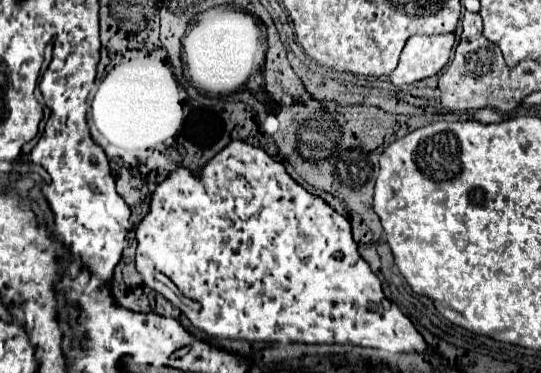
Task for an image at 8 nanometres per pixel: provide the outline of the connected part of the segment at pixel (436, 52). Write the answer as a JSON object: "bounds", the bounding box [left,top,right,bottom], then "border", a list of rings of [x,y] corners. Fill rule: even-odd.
{"bounds":[389,34,455,86],"border":[[[455,34],[409,38],[401,52],[399,66],[389,76],[391,84],[395,86],[411,84],[439,74],[451,58],[453,44],[455,44]]]}

